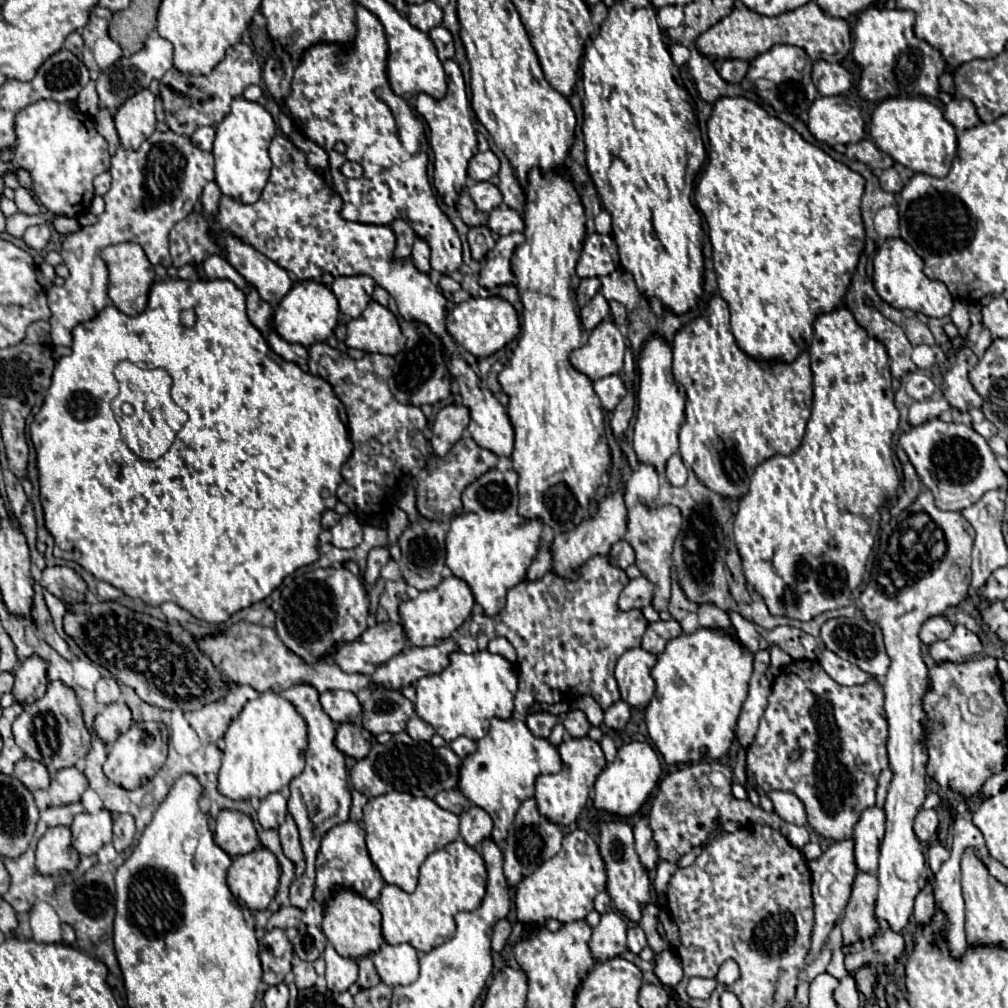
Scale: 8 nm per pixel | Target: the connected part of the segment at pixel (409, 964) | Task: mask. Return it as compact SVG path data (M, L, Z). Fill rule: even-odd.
M383 943L381 949L371 957L381 981L389 987L409 985L419 975L419 953L409 943L389 945Z

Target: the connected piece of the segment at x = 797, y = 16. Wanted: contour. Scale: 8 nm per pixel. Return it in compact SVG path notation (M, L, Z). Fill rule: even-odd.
M809 1L797 7L795 11L787 11L777 17L765 17L755 11L749 11L747 7L735 7L727 17L717 21L695 41L697 51L705 57L717 57L717 59L731 57L743 61L753 61L759 53L765 53L777 43L801 47L811 61L823 59L831 63L841 63L851 51L851 29L845 19L827 17L827 13L823 13L819 5L815 5L815 1Z

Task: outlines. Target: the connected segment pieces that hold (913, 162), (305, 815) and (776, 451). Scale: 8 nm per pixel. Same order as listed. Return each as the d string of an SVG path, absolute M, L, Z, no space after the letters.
M893 97L881 101L869 123L873 143L887 153L895 163L905 165L915 173L945 177L957 151L957 135L953 125L943 117L943 111L925 97Z
M295 685L291 689L285 689L279 693L285 697L297 713L307 723L307 751L305 751L305 769L301 775L297 775L289 789L291 797L287 801L287 809L291 817L295 819L295 825L299 829L301 847L305 853L307 869L299 879L293 879L291 883L291 905L305 909L307 903L313 897L313 885L315 885L315 855L319 851L321 837L335 825L345 823L349 819L351 809L351 793L347 787L347 771L345 771L345 755L335 749L333 737L335 737L335 723L323 713L319 705L319 693L311 685Z
M715 295L701 317L685 325L673 341L673 377L685 387L687 417L679 431L679 455L697 479L725 499L741 499L749 491L749 481L757 465L773 455L791 455L799 449L813 403L813 373L809 353L801 353L793 363L765 365L749 359L735 343L729 325L727 303Z

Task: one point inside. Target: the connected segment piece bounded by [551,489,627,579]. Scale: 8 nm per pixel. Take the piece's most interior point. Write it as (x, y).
(570, 551)

